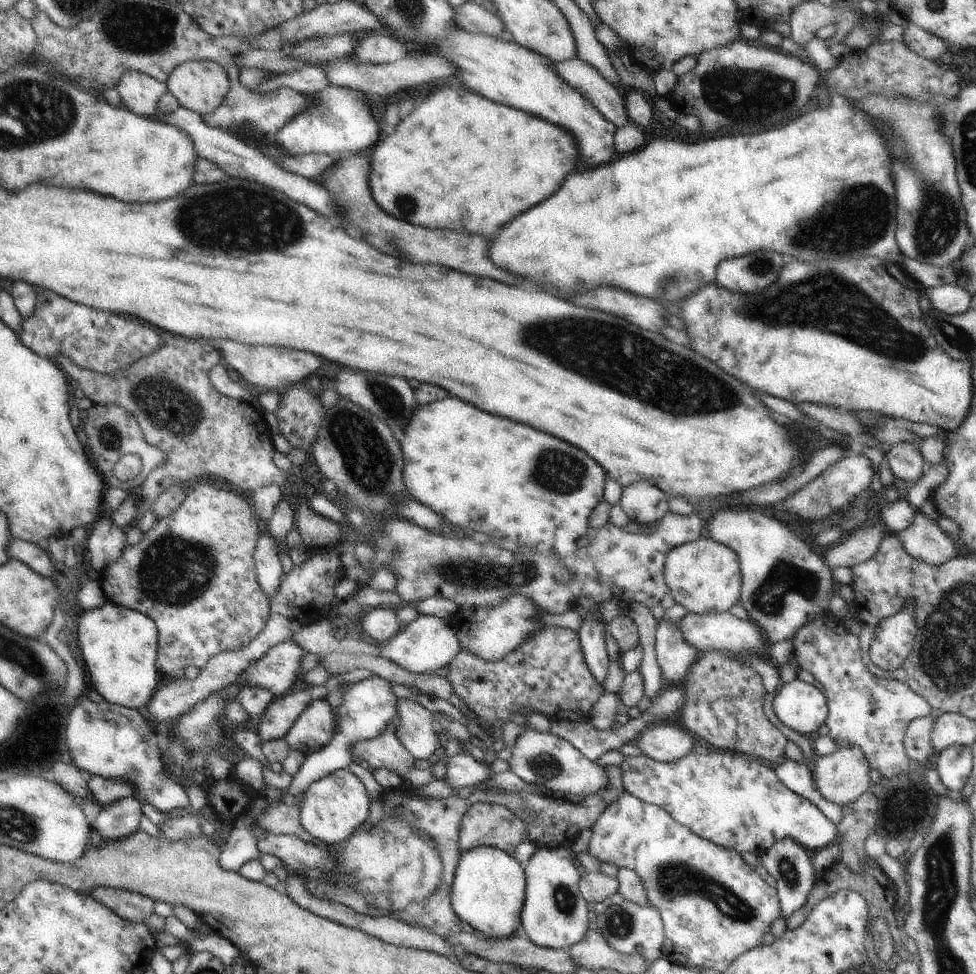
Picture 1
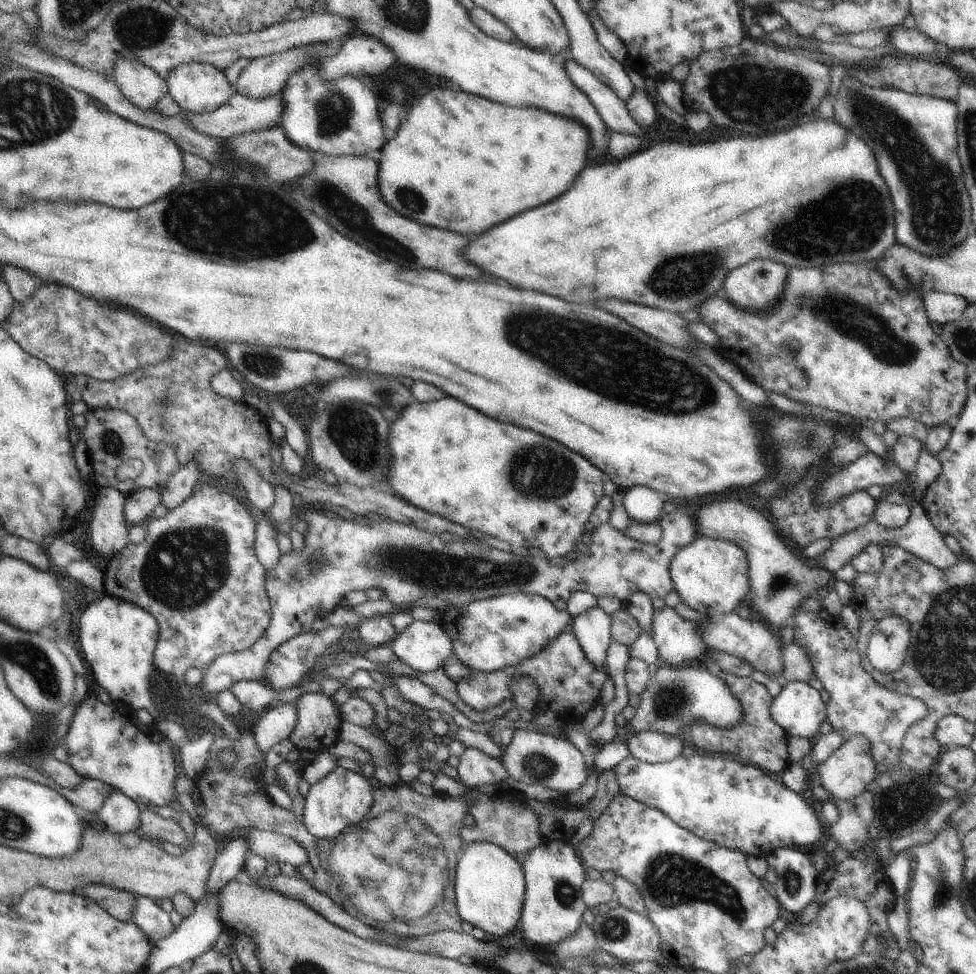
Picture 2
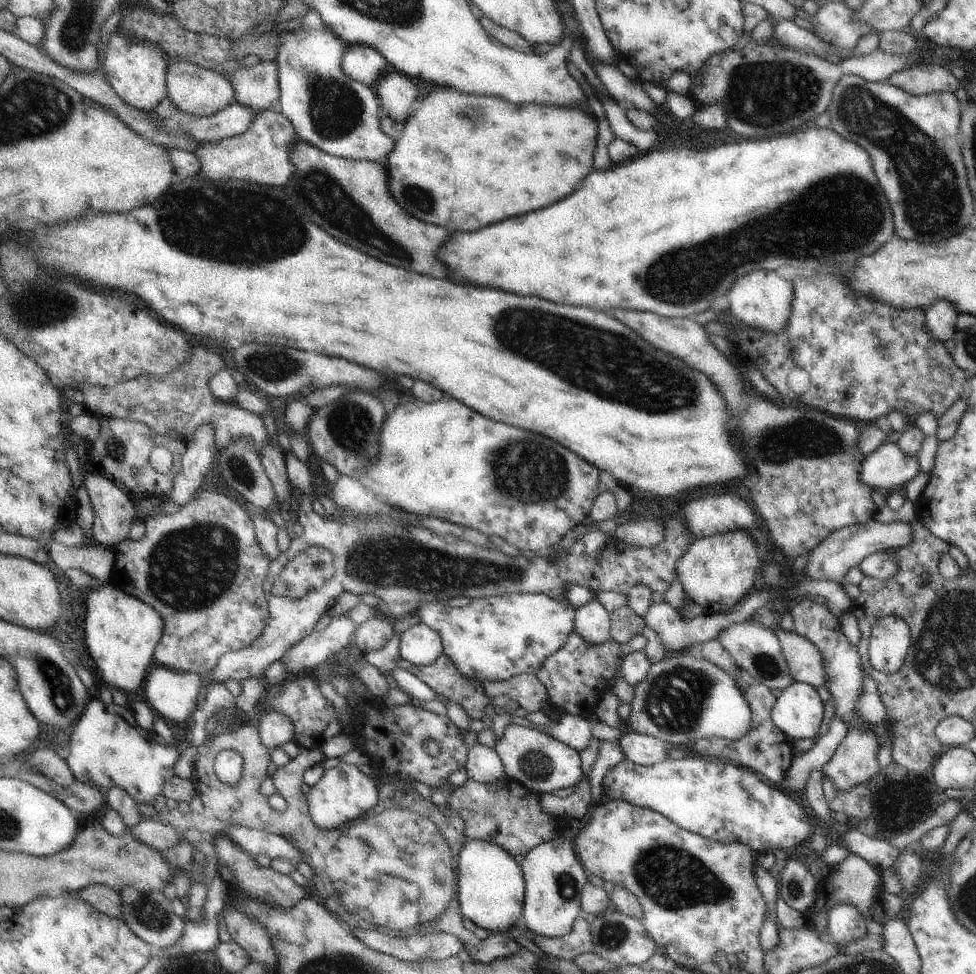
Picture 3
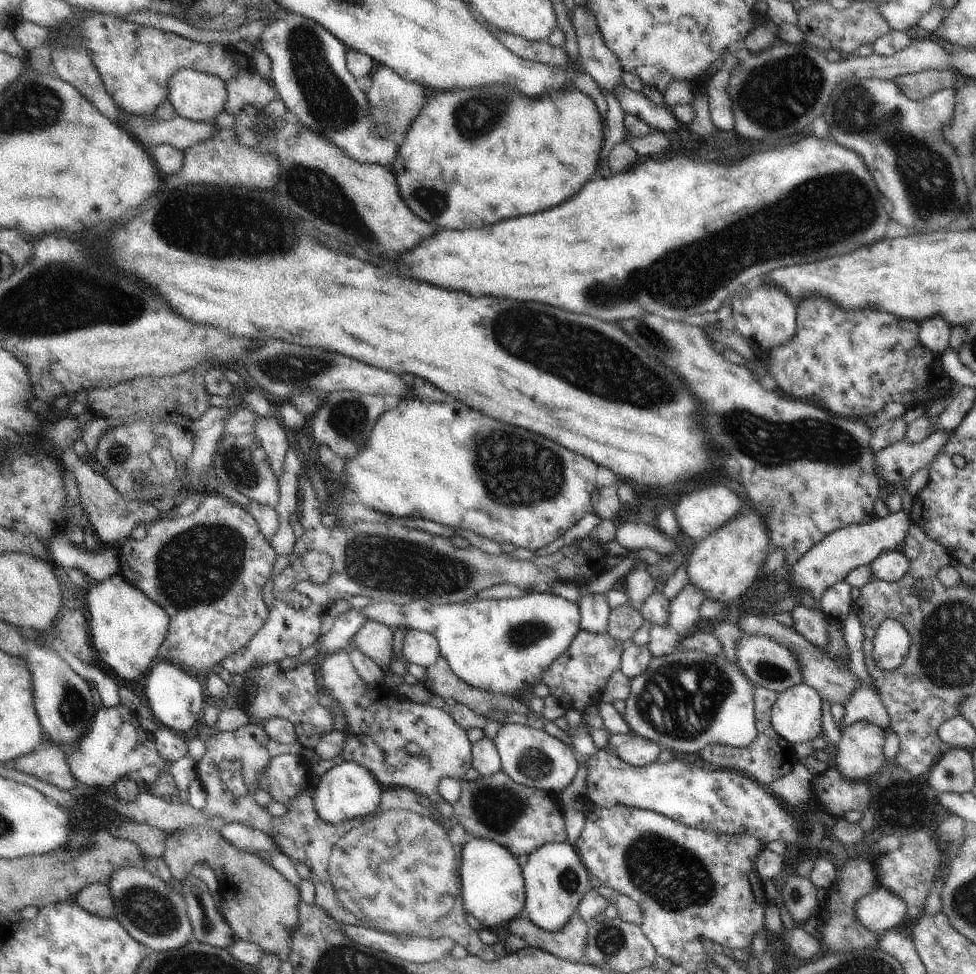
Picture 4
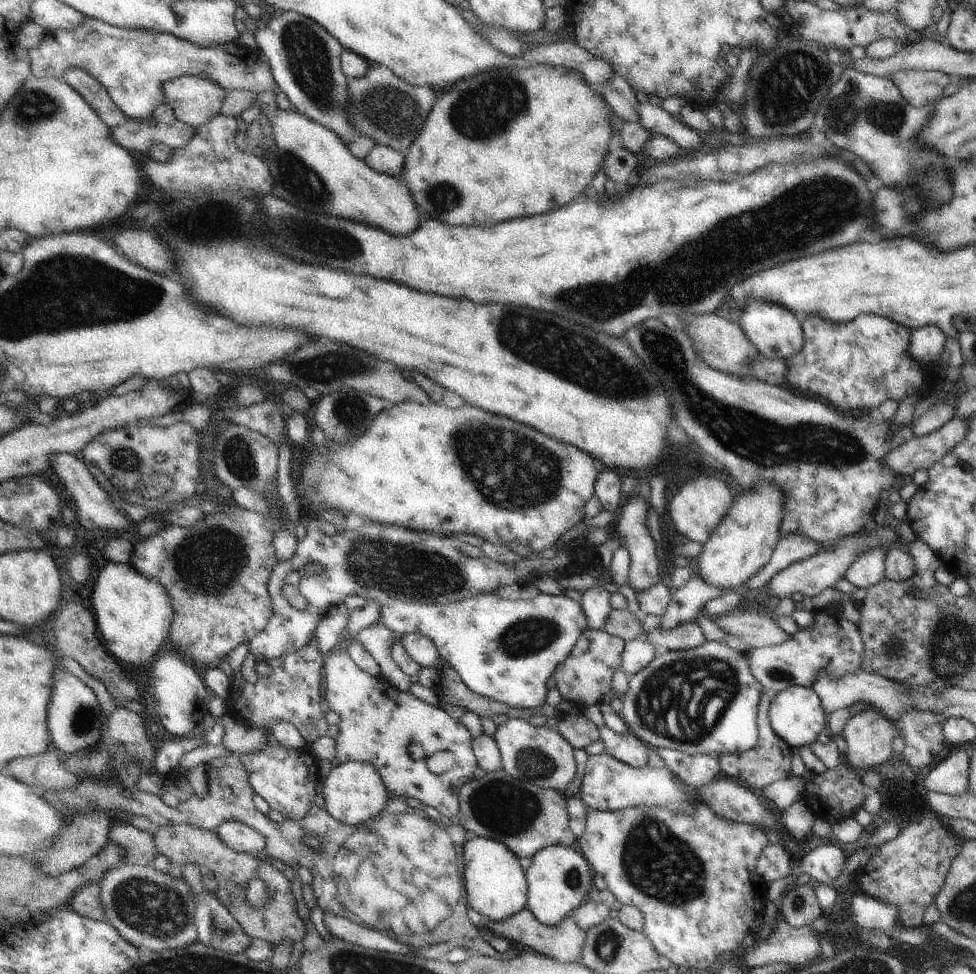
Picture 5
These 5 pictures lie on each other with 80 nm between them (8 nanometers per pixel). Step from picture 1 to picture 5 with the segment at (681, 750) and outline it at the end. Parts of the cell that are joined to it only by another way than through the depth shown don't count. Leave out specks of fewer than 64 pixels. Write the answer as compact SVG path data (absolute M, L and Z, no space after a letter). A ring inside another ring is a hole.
M602 726L600 734L602 734L605 751L616 760L631 767L642 768L647 765L648 755L652 752L652 748L630 732L617 733L611 728Z

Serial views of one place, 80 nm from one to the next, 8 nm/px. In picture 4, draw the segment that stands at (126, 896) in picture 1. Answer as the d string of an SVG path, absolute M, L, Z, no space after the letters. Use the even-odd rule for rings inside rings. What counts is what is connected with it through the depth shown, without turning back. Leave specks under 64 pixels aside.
M91 884L77 892L73 900L90 914L95 914L103 919L112 919L114 916L114 903L108 885Z

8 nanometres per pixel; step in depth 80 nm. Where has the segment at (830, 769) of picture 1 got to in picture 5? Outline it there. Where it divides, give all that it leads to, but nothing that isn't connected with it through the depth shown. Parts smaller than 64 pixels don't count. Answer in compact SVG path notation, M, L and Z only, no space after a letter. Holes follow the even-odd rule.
M874 705L864 707L846 723L843 738L848 749L843 759L858 771L880 766L892 756L894 723Z

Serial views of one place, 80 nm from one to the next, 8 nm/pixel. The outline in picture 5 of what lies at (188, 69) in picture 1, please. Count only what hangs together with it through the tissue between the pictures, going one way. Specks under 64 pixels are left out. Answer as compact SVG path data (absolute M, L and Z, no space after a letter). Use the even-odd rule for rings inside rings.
M184 75L166 81L163 84L163 91L165 92L165 102L172 107L175 118L193 128L210 122L216 115L220 114L221 106L227 95L227 91L218 83L194 75Z

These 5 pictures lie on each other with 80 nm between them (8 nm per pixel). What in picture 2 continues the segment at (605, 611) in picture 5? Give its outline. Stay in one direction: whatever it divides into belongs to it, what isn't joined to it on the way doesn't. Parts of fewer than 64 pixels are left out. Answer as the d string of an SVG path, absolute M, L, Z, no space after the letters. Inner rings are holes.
M598 605L576 615L570 624L586 656L597 666L606 665L611 640L611 616Z

